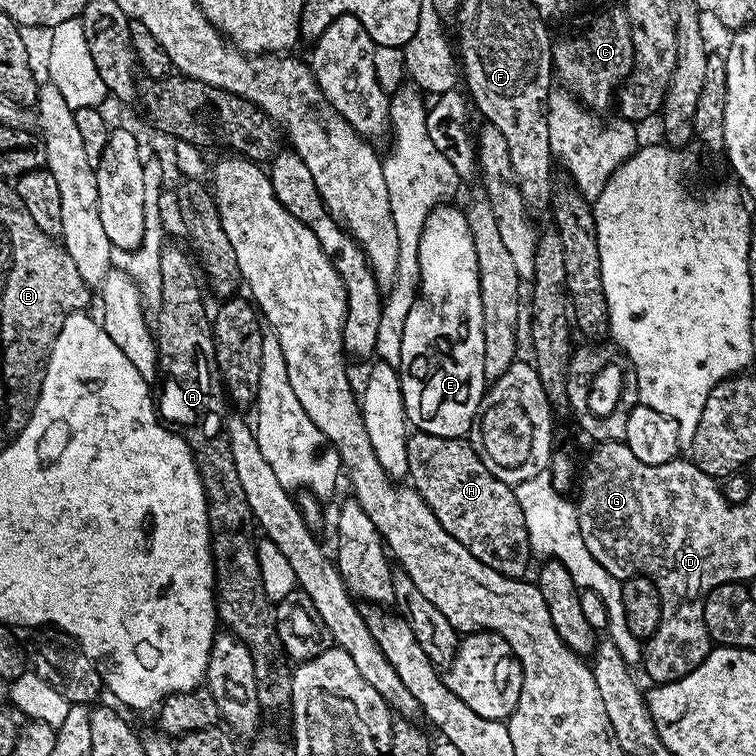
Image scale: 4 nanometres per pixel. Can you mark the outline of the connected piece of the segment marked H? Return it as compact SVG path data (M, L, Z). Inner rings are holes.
M413 431L408 436L408 475L411 487L415 488L416 493L430 506L434 518L478 562L498 570L498 574L520 578L525 575L524 571L528 568L528 556L530 549L528 546L528 531L526 522L522 514L522 506L518 506L518 498L514 491L513 485L502 482L486 470L484 461L479 451L468 445L469 441L464 438L455 436L435 436L425 432Z

